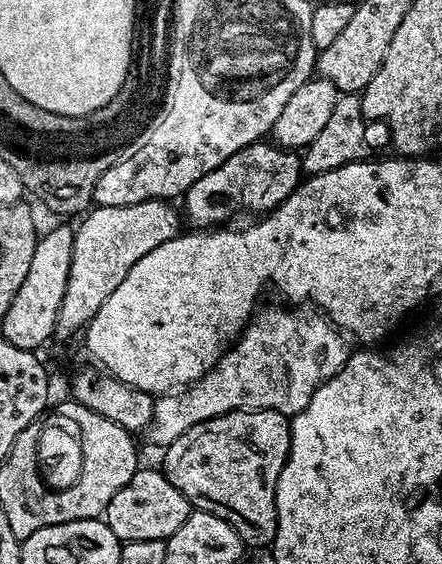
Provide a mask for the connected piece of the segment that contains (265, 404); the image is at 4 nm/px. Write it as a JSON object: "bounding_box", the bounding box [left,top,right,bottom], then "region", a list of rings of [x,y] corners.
{"bounding_box":[148,307,351,447],"region":[[[294,307],[290,309],[266,309],[255,312],[250,318],[245,329],[242,330],[237,341],[226,350],[225,355],[210,368],[209,371],[202,376],[199,381],[195,381],[192,385],[187,385],[181,391],[171,392],[169,395],[162,395],[155,400],[154,414],[150,420],[148,436],[154,445],[165,447],[171,445],[176,439],[180,439],[180,435],[184,435],[184,431],[188,431],[192,427],[196,427],[196,423],[204,423],[213,417],[219,417],[225,413],[234,413],[238,409],[271,409],[272,411],[280,411],[285,417],[293,418],[294,414],[304,411],[304,407],[308,407],[308,399],[312,399],[312,395],[320,388],[328,379],[332,379],[332,375],[336,375],[344,367],[344,363],[350,358],[351,350],[346,349],[347,338],[335,326],[331,325],[329,320],[321,312],[309,311],[305,313],[305,308]]]}

